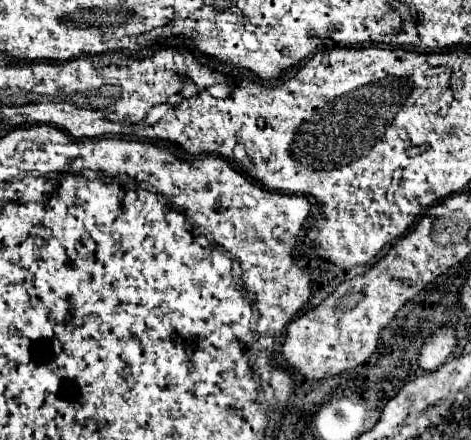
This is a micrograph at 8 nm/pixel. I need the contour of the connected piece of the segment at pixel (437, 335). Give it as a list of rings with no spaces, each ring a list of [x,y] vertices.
[[[453,328],[435,330],[431,334],[431,338],[427,338],[423,348],[419,350],[419,366],[423,370],[439,368],[451,356],[453,346],[455,346],[455,330]]]

